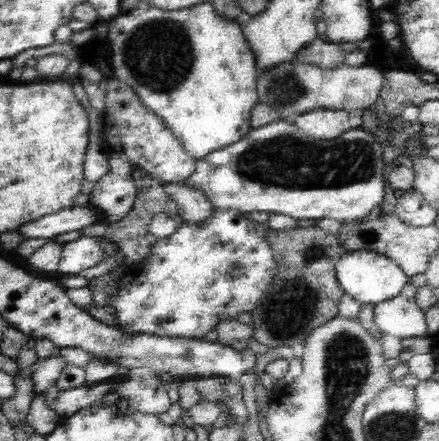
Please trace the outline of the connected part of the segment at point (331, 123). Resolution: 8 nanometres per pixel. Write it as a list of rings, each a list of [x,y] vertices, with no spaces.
[[[315,109],[295,116],[293,122],[303,133],[327,140],[339,137],[351,128],[349,117],[351,115],[341,109]]]

